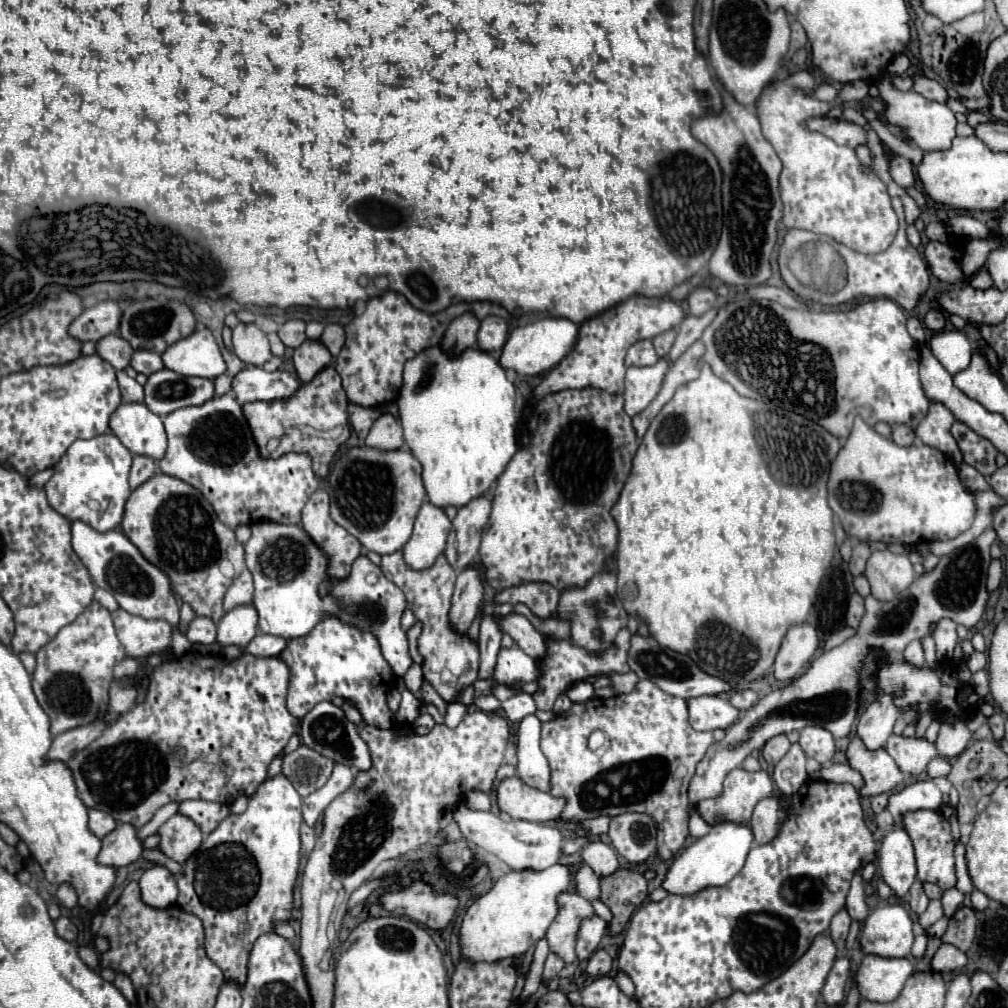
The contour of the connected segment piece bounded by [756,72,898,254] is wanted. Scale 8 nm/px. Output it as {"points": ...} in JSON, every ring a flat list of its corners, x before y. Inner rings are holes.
{"points":[[796,72,784,82,768,86,756,102,764,136,774,146,784,166,780,174,780,192,784,202,782,226,824,234,862,254,882,252,892,244,898,230,896,212,892,210,886,184,872,168,858,160,856,150,838,146,830,138,810,132,804,126,806,118,824,116,830,110,826,102,810,96,812,88,812,74]]}

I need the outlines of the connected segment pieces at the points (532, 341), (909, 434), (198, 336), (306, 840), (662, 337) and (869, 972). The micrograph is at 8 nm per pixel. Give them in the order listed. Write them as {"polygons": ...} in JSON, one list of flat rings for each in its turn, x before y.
{"polygons":[[[542,318,526,326,518,326,510,332,498,364,506,370,516,370,524,376,536,376,554,368,576,344,578,326,566,318]],[[894,426,892,430,892,440,898,444,898,446,910,446,914,444,914,430,908,428,908,426]],[[196,328,188,338,168,346,162,354,164,368,182,376,216,378,226,370,220,348,208,328]],[[306,822,302,824,302,828,300,828,300,838,302,838,302,850,304,852,312,852,312,848,314,848,314,842,316,842,316,834,314,834,314,828,312,826,308,826]],[[668,330,668,332,664,332,664,334,658,334,658,336,652,340,652,344,654,344,654,348,656,348,656,354,658,354,660,358,666,358,666,354,668,354,674,338,676,338,676,332,674,332,674,330]],[[868,954,856,970,856,986,864,1000,892,1002,898,998,912,972,914,964,908,958,880,958]]]}

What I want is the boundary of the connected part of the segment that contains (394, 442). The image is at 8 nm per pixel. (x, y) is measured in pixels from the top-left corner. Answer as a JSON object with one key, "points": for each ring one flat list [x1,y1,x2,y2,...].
{"points":[[382,414,374,422,374,426,372,426,372,430,370,430,370,434,368,434,368,438,364,442,366,442,366,446,382,450,382,452,400,450,404,446,402,426,398,424,398,420,394,420,394,416]]}

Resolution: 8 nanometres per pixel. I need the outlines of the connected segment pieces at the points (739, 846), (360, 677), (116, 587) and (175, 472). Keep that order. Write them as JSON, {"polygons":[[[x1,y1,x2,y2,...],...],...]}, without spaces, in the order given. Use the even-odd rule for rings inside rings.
{"polygons":[[[722,822,720,826,714,826,706,836,698,838,678,858,674,858,672,866,668,868,668,872,664,876,662,888,668,894,694,896,706,888,724,886,742,870,752,842,754,842,754,838,752,838,750,826,740,826,734,822]],[[322,616,322,620,314,626,314,630,304,636,304,638,292,638,288,640,288,646,278,654,278,658,290,668,290,684,288,684,288,696,286,696,286,708,288,712,302,720,316,704,324,702,324,700,332,700,332,698,346,698,354,708,358,708,358,712,362,714,362,720,370,726,382,728,382,730,390,730,396,722,394,712,388,706,388,692,396,688,396,674,392,672,392,668,388,666,388,662,382,656,378,638,372,632,364,632,358,630,352,624,346,624,342,620,338,620,336,616]],[[72,522,72,548,78,554,78,558,82,560,82,564,88,568,94,584,98,588,108,590,116,598,116,602,120,604,122,610,142,616,142,618,162,618,162,620,170,622,174,628,172,654,180,656,180,654,190,652,192,644,188,642,188,638,182,632,178,632,180,612,178,612,176,598,170,592,168,576,164,572,156,570,156,566,152,566,150,562,146,562,142,558,142,554,138,552,138,548,118,528,114,528,110,532,98,532,84,522]],[[232,394,214,396,202,406,174,410,164,418,164,428,168,434,168,450,164,458,158,462,160,472,180,478,186,484,200,490,200,494,204,494,204,498,214,506,218,518,228,528,234,530,240,524,254,524,260,520,300,524,300,510,304,508,310,494,318,488,318,478,312,472,312,460,306,454,284,454,278,460,260,458,252,434,248,434,250,428,244,420,242,406,236,402]]]}

